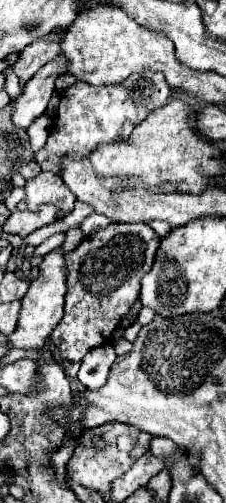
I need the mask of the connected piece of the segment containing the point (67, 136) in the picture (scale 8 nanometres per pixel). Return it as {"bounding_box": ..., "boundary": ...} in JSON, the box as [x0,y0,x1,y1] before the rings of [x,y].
{"bounding_box":[34,69,172,173],"boundary":[[[146,69],[144,73],[132,73],[122,83],[114,85],[90,85],[76,81],[60,96],[60,105],[53,118],[51,133],[42,151],[36,153],[34,161],[40,165],[42,171],[58,173],[60,157],[70,153],[76,159],[88,157],[90,151],[96,149],[100,143],[112,143],[126,139],[134,125],[146,119],[154,109],[162,107],[172,95],[170,85],[166,83],[162,73]]]}

